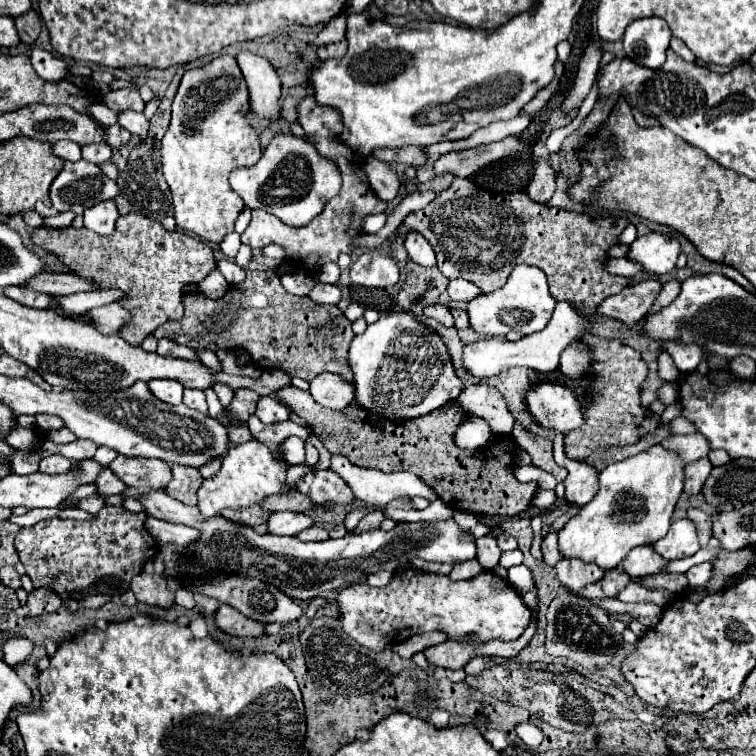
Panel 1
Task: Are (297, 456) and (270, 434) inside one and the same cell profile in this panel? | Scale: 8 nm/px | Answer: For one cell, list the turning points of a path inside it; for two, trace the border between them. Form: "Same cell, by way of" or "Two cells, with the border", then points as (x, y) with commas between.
Two cells, with the border (281, 458), (280, 454), (278, 454), (278, 450), (279, 447), (283, 444), (283, 441), (287, 439), (287, 437), (297, 436), (302, 439)

